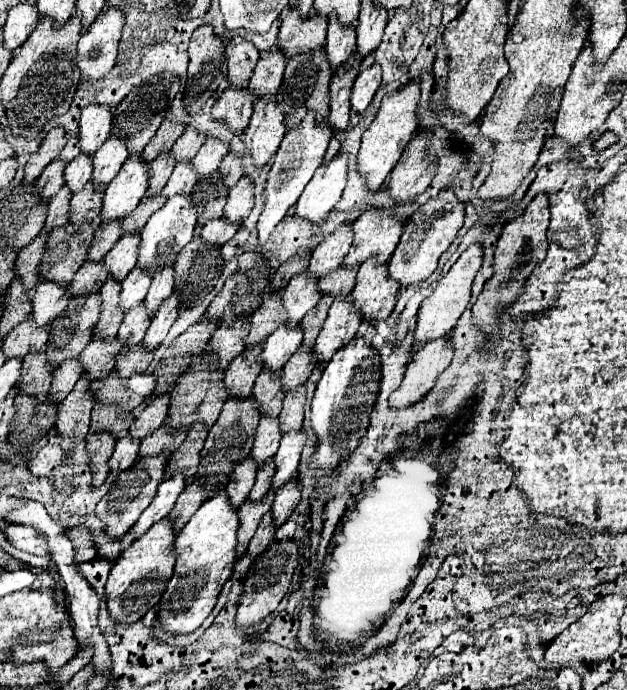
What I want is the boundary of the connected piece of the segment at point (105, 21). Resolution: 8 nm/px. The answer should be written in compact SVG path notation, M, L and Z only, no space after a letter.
M104 9L100 17L92 23L88 33L78 41L76 65L82 79L100 81L116 63L118 41L122 33L122 13L120 9Z

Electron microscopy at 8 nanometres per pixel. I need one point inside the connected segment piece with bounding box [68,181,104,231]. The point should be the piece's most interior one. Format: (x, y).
(83, 206)

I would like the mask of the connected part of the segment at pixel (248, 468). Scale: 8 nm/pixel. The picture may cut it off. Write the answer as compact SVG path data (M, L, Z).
M246 457L232 473L232 479L226 487L226 493L230 497L230 503L234 507L240 507L246 499L248 499L248 493L254 485L254 479L256 479L256 465L252 465L252 459Z

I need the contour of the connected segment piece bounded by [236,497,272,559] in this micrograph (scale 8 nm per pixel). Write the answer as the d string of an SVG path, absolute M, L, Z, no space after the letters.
M266 499L264 501L258 501L258 503L252 503L252 501L246 501L240 511L238 511L238 519L240 519L240 525L238 525L238 533L236 533L236 539L238 539L238 545L236 545L236 559L242 559L242 555L246 553L246 547L248 547L248 541L252 539L254 531L256 531L256 525L260 523L260 515L268 513L270 511L270 505L272 505L272 499Z

